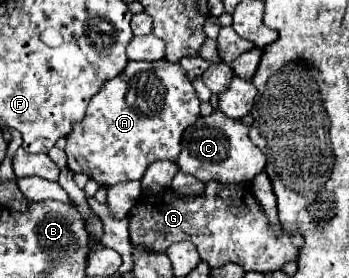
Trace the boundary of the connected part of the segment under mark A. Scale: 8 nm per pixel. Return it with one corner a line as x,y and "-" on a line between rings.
166,59
150,61
150,63
148,63
148,61
128,61
128,65
124,67
124,71
122,71
118,77
114,77
112,81
106,81
106,83
102,85
102,89
90,99
90,105
88,105
88,111
86,111
84,119
78,121
78,123
74,123
74,125
72,125
72,133
66,135
66,149
64,149
64,151
66,151
66,155
68,155
68,167
70,167
74,173
84,173
86,177
98,181
102,187
112,187
112,185
116,185
116,183
142,179
142,175
144,175
144,171
146,171
146,167
148,167
150,163
154,163
154,161
164,161
164,159
168,159
168,161
176,161
176,159
178,159
178,153
180,153
180,137
182,137
184,129
186,129
188,125
192,125
198,117
200,117
200,99
196,97
196,91
194,91
194,87
192,87
192,83
188,81
186,73
182,71
182,67
180,67
178,63
170,63
170,61
166,61

